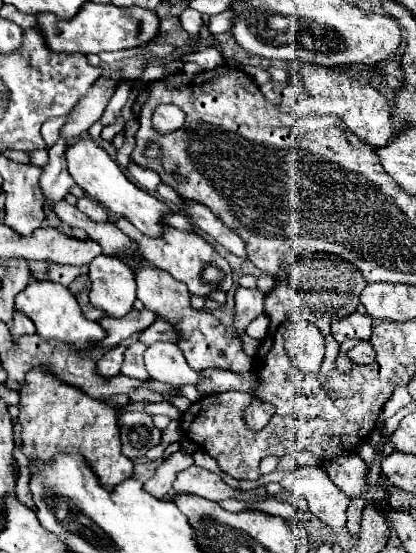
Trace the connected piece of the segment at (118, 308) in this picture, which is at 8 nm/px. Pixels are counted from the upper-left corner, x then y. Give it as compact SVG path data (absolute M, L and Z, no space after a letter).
M104 254L96 256L88 266L88 278L92 282L92 306L116 318L132 310L136 300L136 280L122 260Z

